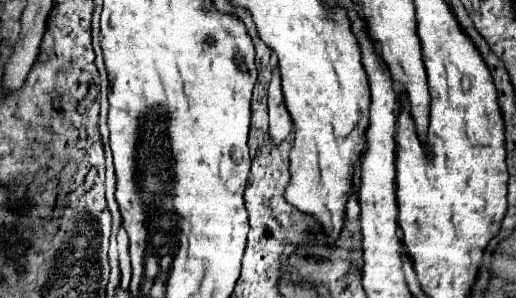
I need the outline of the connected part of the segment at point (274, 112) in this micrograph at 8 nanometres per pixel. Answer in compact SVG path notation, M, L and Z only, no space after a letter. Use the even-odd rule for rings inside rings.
M278 68L272 72L270 88L268 88L268 114L270 114L270 140L274 146L284 142L292 132L292 118L286 110L282 88L280 88L280 72Z

